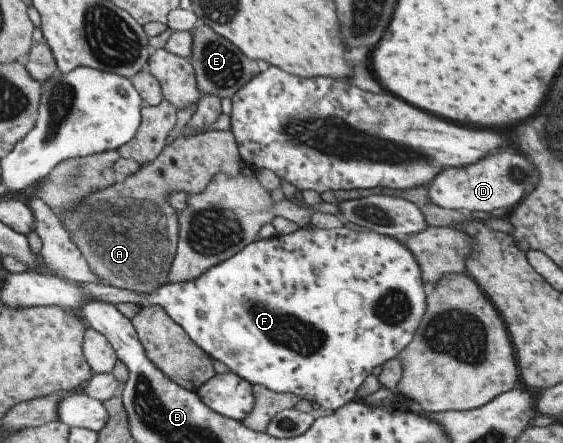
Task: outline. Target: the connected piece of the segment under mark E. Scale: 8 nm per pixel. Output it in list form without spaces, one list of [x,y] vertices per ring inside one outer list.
[[[204,24],[202,27],[194,28],[191,32],[194,36],[191,61],[196,70],[201,92],[232,99],[252,78],[262,72],[255,60],[249,58],[230,40],[215,32],[214,28]]]

